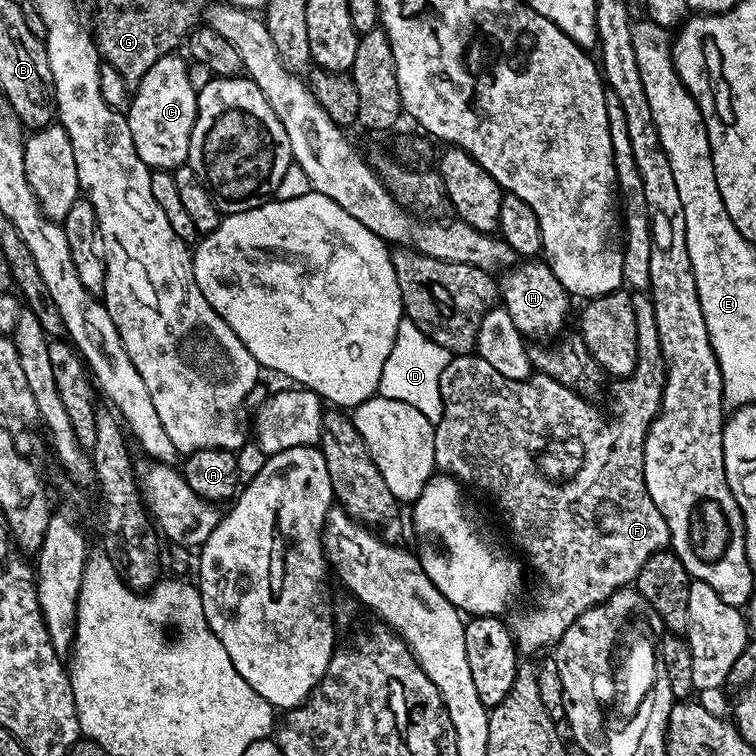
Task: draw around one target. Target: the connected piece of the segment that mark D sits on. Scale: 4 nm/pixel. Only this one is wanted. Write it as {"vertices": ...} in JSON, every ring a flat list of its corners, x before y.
{"vertices":[[401,320,398,334,394,338,394,346,390,350,390,358,386,358,386,366,382,366,379,395,406,402,414,406,414,410,422,410,422,414,426,414,430,421,439,420,444,409,440,379,449,359,448,351,434,343,426,334,422,334,422,330,418,330,418,326,412,320]]}

